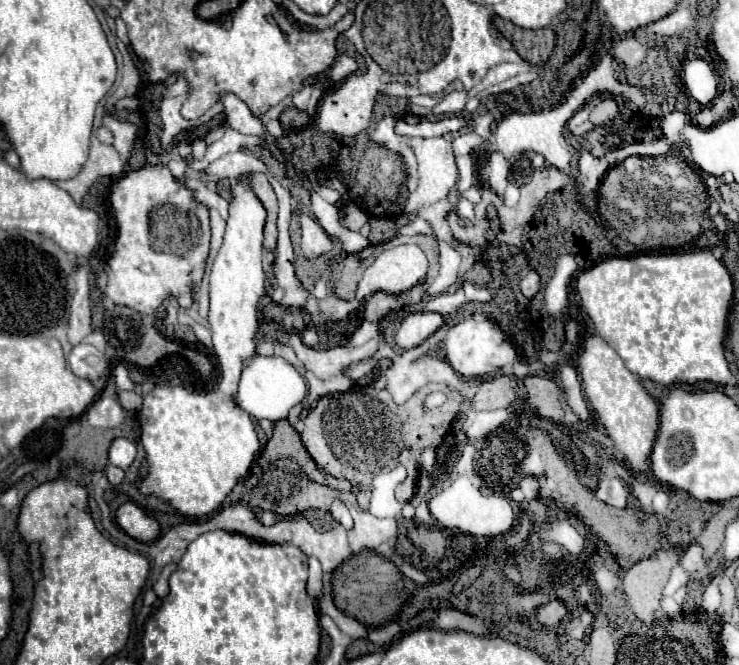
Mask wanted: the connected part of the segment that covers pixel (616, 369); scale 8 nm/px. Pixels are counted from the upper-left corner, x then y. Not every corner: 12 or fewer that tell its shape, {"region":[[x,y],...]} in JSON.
{"region":[[589,336],[585,398],[615,448],[647,474],[659,404],[617,352]]}

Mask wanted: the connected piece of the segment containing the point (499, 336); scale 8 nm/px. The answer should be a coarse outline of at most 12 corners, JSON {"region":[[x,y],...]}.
{"region":[[485,315],[443,326],[447,360],[465,378],[517,362],[515,346]]}

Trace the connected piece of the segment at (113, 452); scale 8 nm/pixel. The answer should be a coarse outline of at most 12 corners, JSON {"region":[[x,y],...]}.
{"region":[[119,437],[111,443],[108,462],[127,470],[137,454],[135,442]]}

